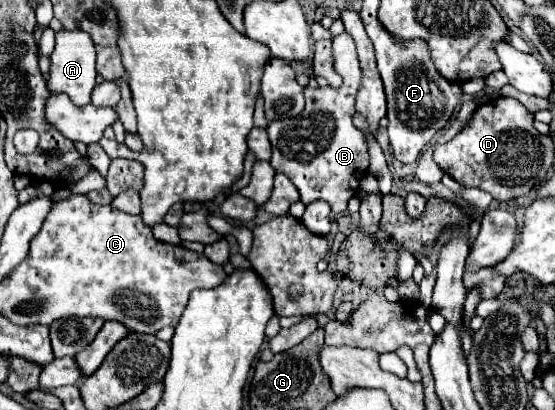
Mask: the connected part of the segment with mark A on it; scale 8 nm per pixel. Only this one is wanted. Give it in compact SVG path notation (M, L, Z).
M61 29L59 33L55 33L55 49L51 53L51 69L47 77L47 87L57 93L67 93L75 105L87 105L91 101L95 77L97 77L95 45L91 37L81 29L75 29L75 31Z

